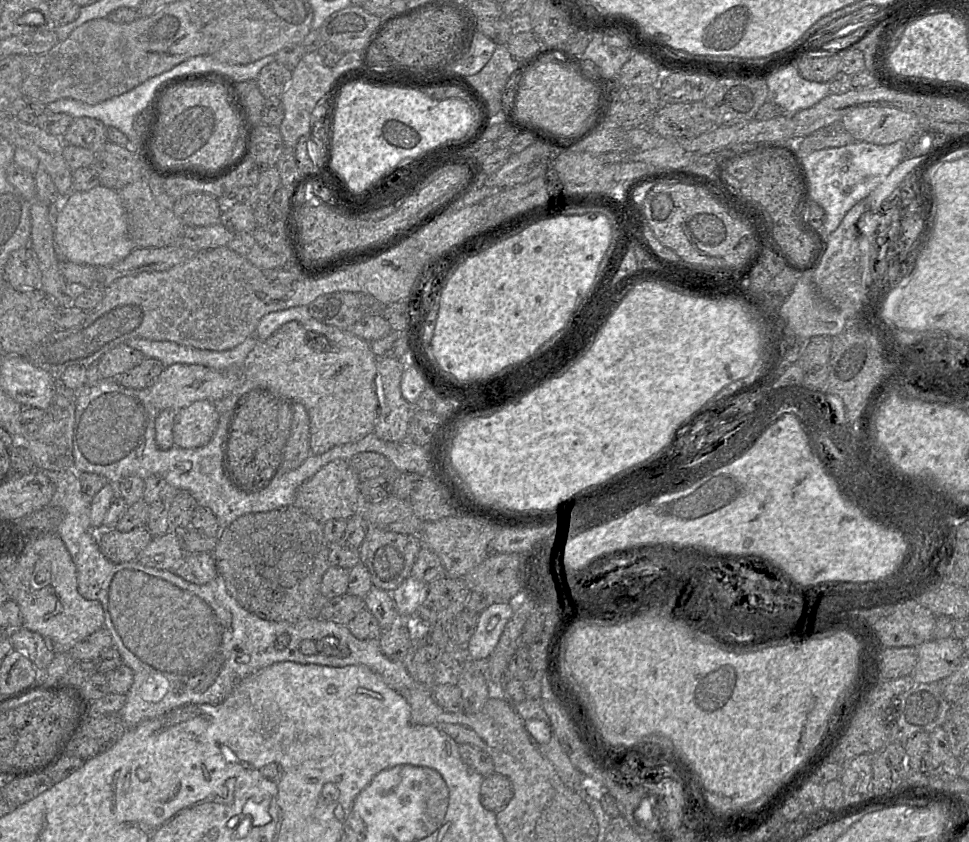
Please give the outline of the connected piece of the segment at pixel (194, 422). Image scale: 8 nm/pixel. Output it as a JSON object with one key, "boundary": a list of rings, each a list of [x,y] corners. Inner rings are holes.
{"boundary":[[[198,400],[179,409],[173,425],[174,446],[194,449],[205,446],[213,437],[219,422],[215,403]]]}

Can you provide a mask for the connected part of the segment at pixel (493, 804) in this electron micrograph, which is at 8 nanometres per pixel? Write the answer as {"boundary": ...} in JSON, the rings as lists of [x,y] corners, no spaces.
{"boundary":[[[495,772],[484,777],[480,789],[480,800],[486,809],[498,813],[508,805],[512,798],[513,786],[506,776]]]}

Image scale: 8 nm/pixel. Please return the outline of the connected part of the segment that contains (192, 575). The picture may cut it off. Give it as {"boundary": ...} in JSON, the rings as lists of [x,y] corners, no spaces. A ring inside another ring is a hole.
{"boundary":[[[211,552],[187,553],[182,566],[175,573],[198,585],[209,583],[218,576],[216,561]]]}

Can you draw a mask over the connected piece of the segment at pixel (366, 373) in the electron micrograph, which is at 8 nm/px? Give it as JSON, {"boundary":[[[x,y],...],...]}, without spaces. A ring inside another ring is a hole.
{"boundary":[[[289,321],[266,340],[258,341],[249,353],[244,365],[242,397],[255,389],[266,389],[294,404],[301,402],[310,417],[311,454],[322,454],[336,445],[355,442],[374,431],[378,416],[376,374],[376,355],[370,342],[342,329],[337,329],[328,338],[324,334],[307,331],[298,321]]]}

